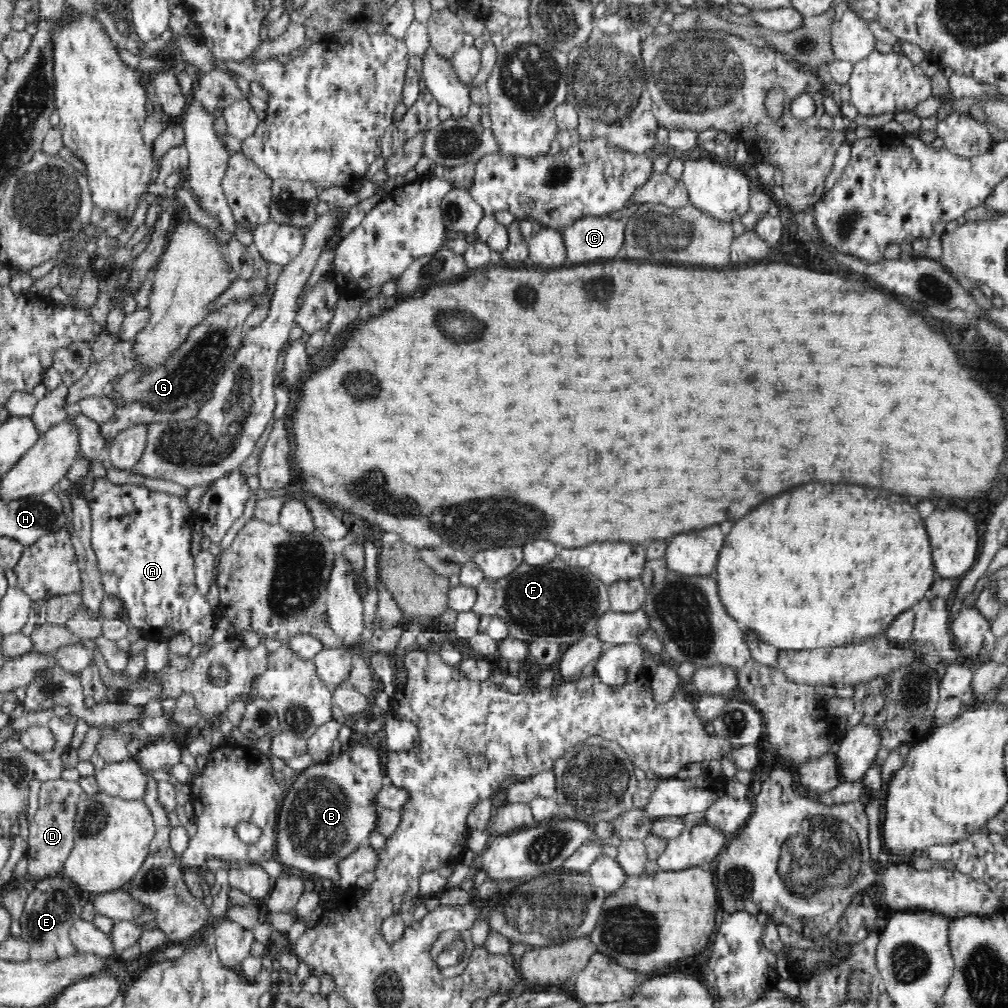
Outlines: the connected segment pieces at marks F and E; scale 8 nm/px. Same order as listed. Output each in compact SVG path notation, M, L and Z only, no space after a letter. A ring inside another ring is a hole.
M556 558L543 566L529 566L520 564L514 572L510 572L504 578L498 580L483 578L483 581L475 588L476 600L471 608L478 616L497 615L508 626L509 637L530 642L557 642L558 644L574 644L587 636L594 635L597 630L598 620L610 611L608 585L598 577L594 578L588 570L582 570L576 566L569 566Z
M54 870L37 880L34 890L27 896L24 910L19 918L21 937L30 945L30 959L54 961L77 952L69 939L71 926L80 919L85 896L63 871Z

